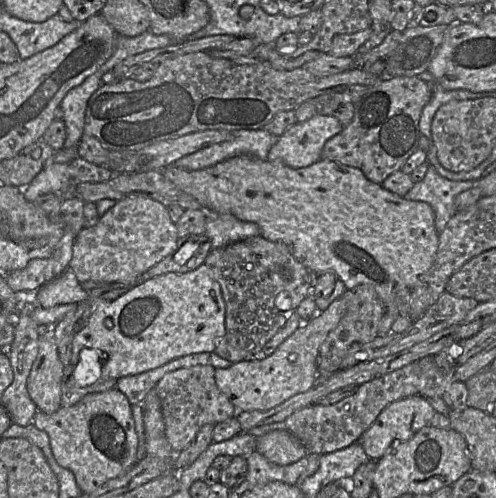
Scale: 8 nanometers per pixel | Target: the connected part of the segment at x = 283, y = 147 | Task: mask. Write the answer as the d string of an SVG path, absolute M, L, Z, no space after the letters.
M317 115L290 126L271 147L267 160L282 162L292 168L309 166L321 159L327 140L343 130L340 121Z

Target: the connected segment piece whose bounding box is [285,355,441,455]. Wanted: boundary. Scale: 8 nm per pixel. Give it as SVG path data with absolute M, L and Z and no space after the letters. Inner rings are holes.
M435 355L425 356L388 374L373 378L355 388L353 394L335 404L314 404L290 415L285 424L309 453L323 455L350 446L373 424L390 403L413 395L420 395L430 376L441 374Z

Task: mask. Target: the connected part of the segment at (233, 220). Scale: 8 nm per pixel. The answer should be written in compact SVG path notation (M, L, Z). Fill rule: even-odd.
M209 213L204 234L209 238L212 248L216 249L250 237L260 236L260 228L256 223L241 221L231 214Z

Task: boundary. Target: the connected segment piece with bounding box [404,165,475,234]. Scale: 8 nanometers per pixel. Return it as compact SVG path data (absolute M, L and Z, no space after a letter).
M429 165L424 179L414 183L404 197L408 200L424 201L431 205L435 213L435 228L440 234L457 212L454 203L456 196L473 186L475 186L475 181L447 179Z

